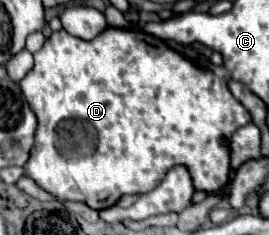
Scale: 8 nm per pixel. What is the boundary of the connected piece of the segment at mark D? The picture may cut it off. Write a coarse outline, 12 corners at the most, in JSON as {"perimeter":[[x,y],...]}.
{"perimeter":[[55,31],[21,89],[25,177],[107,209],[251,121],[163,39]]}

